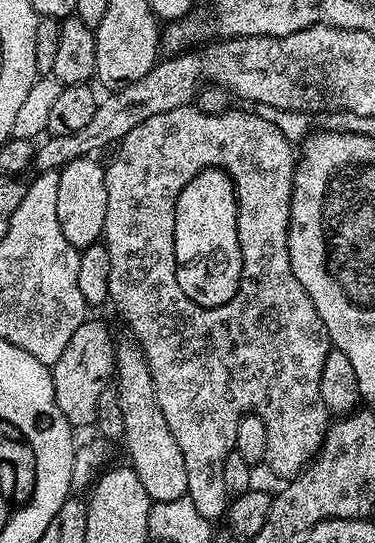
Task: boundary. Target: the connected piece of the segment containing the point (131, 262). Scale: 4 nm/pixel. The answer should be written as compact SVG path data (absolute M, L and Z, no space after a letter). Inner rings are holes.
M189 105L187 107L179 107L178 109L170 109L168 113L154 113L154 117L146 117L146 121L142 121L142 125L134 125L134 129L130 129L130 133L126 133L126 137L120 140L115 148L116 156L112 159L112 164L107 164L104 176L106 177L106 221L104 222L104 234L102 241L106 245L106 249L110 253L110 289L108 290L108 298L111 306L116 306L120 310L120 315L124 318L124 323L128 326L127 334L144 350L144 356L148 362L150 369L150 377L154 381L154 393L158 397L158 409L162 409L162 417L166 417L166 425L170 425L170 433L174 433L174 441L178 441L178 449L182 449L182 457L186 461L186 481L188 482L188 493L186 498L194 505L194 509L198 509L198 513L202 513L202 517L206 517L209 521L223 520L225 518L230 496L224 478L222 477L222 465L226 465L226 457L233 454L236 445L236 434L238 433L238 425L244 420L245 415L249 412L255 413L258 417L262 417L262 421L266 425L266 457L264 463L276 475L281 475L281 480L287 481L295 479L309 463L315 459L320 446L324 443L324 438L330 426L330 416L326 405L322 401L322 367L326 365L326 357L330 350L330 340L326 325L322 325L322 317L318 317L318 309L314 309L314 301L310 301L310 297L306 293L306 289L302 289L302 285L298 281L298 277L294 277L294 269L290 265L290 253L288 252L288 226L290 225L290 217L292 216L292 186L294 185L294 173L296 172L297 152L292 151L292 143L284 136L284 131L276 123L271 123L268 119L263 119L260 115L251 115L248 111L232 111L233 109L225 109L219 113L215 111L204 111L199 105ZM207 167L218 167L222 171L227 171L232 184L236 186L236 200L238 201L238 241L240 242L240 252L242 253L242 269L240 270L240 287L234 293L234 297L228 303L223 303L217 307L203 307L194 301L190 301L190 297L186 297L186 293L182 293L182 285L178 285L178 277L176 276L176 258L174 257L174 213L178 205L178 197L182 193L182 189L186 189L186 185L190 185L190 181L194 177L198 177L198 173L202 173Z

